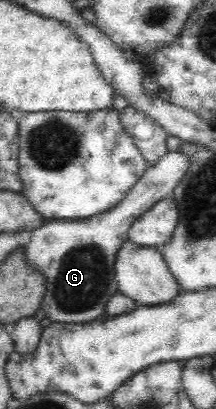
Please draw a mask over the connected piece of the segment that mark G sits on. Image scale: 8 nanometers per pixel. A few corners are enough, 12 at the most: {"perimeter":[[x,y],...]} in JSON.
{"perimeter":[[166,154],[106,213],[45,219],[28,264],[52,322],[90,322],[119,292],[132,223],[189,166]]}

